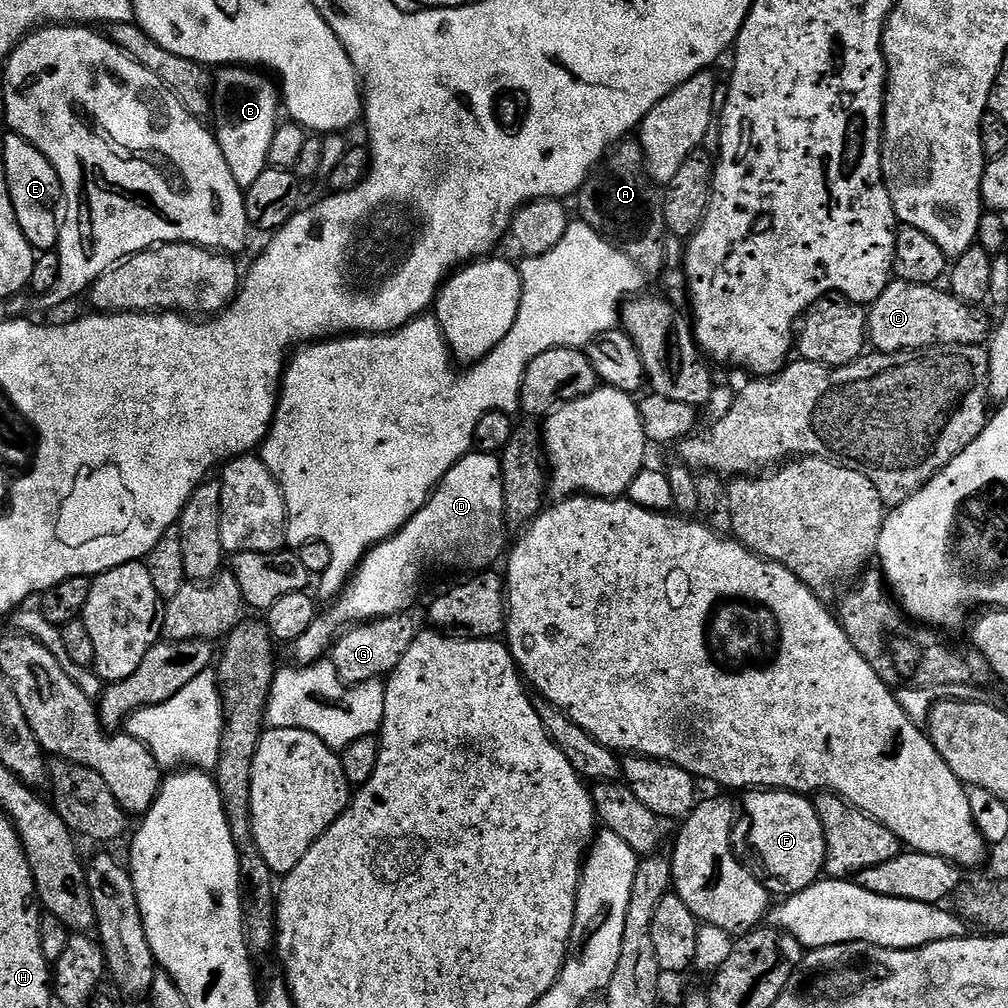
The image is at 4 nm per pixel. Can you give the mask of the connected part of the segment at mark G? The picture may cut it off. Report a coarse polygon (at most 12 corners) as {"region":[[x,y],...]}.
{"region":[[408,614],[357,624],[330,649],[349,686],[387,678],[418,625]]}

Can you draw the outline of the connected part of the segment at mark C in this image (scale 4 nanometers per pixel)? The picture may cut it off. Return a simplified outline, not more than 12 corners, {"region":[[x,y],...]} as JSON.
{"region":[[896,278],[867,309],[877,353],[983,345],[983,307]]}

